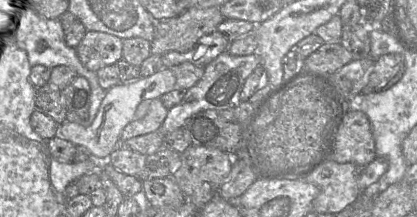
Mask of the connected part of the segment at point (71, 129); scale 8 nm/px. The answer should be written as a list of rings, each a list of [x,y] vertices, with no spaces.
[[[163,68],[148,77],[141,77],[130,83],[119,83],[106,90],[106,94],[94,121],[87,127],[65,121],[59,125],[59,137],[73,143],[87,147],[92,157],[98,162],[107,161],[109,155],[120,145],[121,133],[135,115],[137,106],[144,100],[160,98],[163,94],[176,89],[176,78],[170,68]]]

